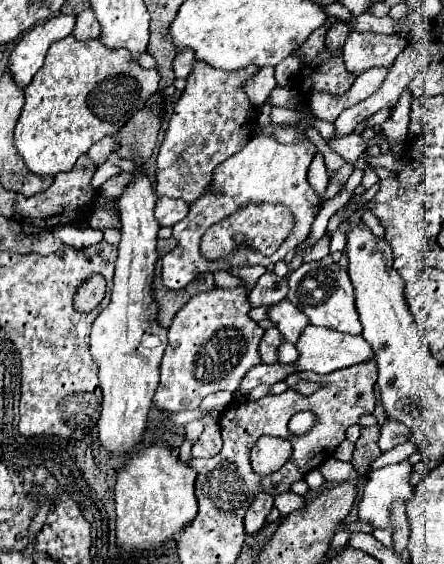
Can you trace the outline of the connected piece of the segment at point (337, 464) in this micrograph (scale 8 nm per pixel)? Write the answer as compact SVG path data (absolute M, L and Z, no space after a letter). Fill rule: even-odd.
M329 457L327 461L323 461L323 463L319 465L319 471L321 471L321 475L327 479L327 483L333 483L333 485L355 477L355 471L353 471L351 463L337 461L337 459L333 459L333 457Z

